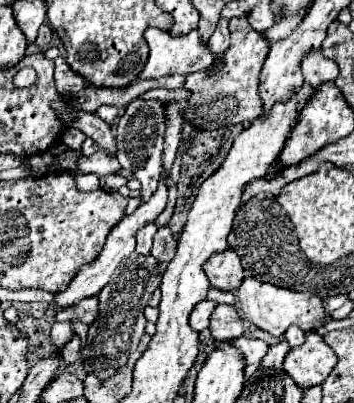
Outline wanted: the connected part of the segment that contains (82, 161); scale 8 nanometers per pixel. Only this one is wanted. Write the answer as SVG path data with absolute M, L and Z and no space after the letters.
M103 150L95 152L93 156L81 156L77 160L77 172L91 172L97 176L107 176L107 174L115 174L119 170L119 162L117 158L109 158Z

